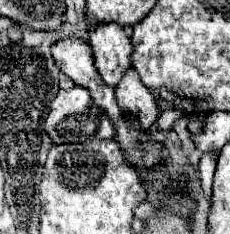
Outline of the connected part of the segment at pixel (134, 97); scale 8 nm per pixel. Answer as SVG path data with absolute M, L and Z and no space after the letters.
M129 68L123 74L121 82L115 88L115 96L117 96L117 104L125 112L129 112L129 114L133 114L133 116L137 116L141 120L141 128L149 130L151 124L157 120L159 108L155 104L153 94L139 80L137 70Z

